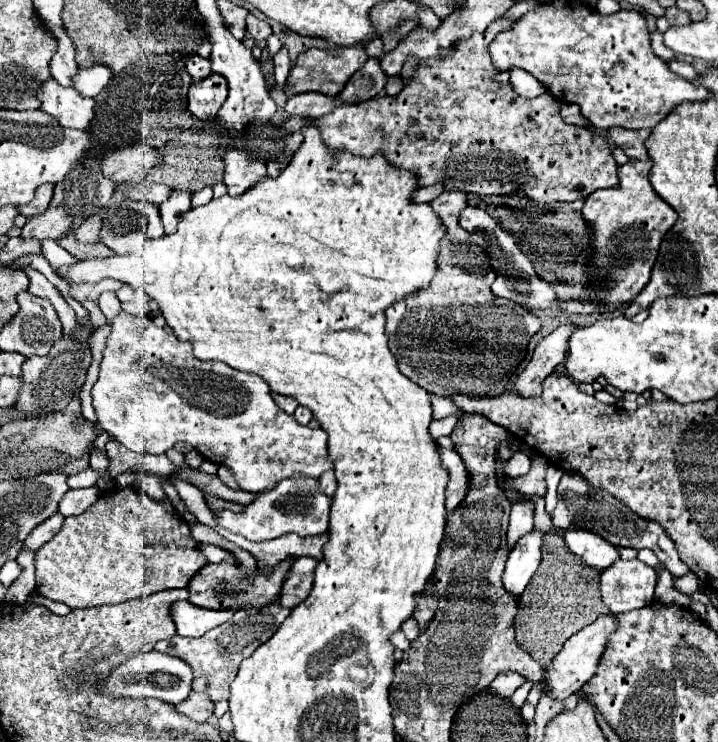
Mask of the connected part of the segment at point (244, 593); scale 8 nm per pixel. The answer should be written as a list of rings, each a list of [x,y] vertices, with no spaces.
[[[284,561],[278,567],[274,567],[272,575],[266,577],[260,571],[254,577],[244,577],[240,571],[240,565],[232,565],[232,563],[210,563],[206,565],[196,577],[192,577],[188,591],[190,591],[190,603],[196,607],[204,607],[204,609],[244,609],[244,607],[260,607],[260,605],[268,605],[268,603],[278,603],[280,597],[280,589],[284,583],[284,577],[290,569],[292,561]]]

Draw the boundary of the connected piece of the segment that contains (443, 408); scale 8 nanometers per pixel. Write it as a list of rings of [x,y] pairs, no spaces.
[[[432,395],[432,409],[434,409],[434,419],[442,419],[446,415],[456,415],[456,417],[462,417],[464,411],[452,407],[452,401],[446,399],[446,397],[438,397],[438,395]]]

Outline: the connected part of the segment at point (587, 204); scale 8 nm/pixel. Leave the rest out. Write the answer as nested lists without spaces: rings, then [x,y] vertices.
[[[630,159],[620,167],[620,183],[618,187],[606,187],[588,195],[582,207],[582,217],[592,229],[590,247],[592,259],[588,261],[588,285],[592,289],[600,289],[584,299],[572,299],[560,303],[560,309],[568,315],[592,315],[592,313],[608,313],[618,309],[624,303],[632,303],[634,297],[644,289],[650,281],[650,271],[654,267],[658,247],[666,231],[676,223],[676,211],[656,195],[648,181],[652,161],[636,161]]]

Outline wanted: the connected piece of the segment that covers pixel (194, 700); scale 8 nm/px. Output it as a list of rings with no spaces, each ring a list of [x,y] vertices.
[[[192,693],[184,703],[178,703],[176,709],[198,723],[204,723],[214,713],[214,701],[206,693]]]

